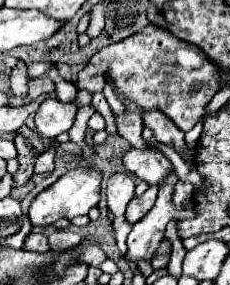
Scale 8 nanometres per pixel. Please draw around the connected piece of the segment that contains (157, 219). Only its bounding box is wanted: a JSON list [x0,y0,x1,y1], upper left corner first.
[127,186,197,262]

